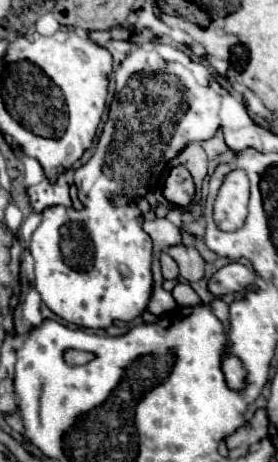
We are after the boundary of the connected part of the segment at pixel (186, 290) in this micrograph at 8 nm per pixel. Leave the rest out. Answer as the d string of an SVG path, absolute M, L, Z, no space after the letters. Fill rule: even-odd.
M179 282L174 288L172 295L181 307L195 307L196 305L202 304L201 299L189 284L180 285Z

